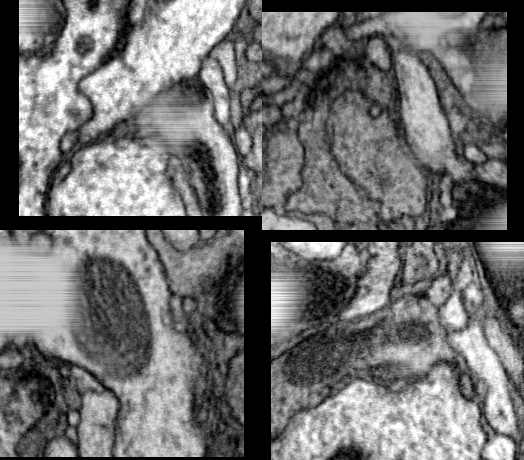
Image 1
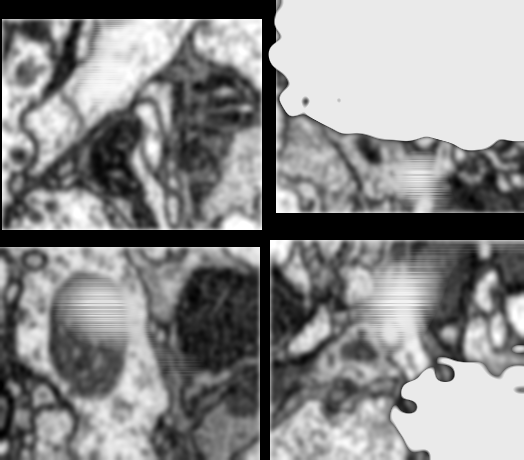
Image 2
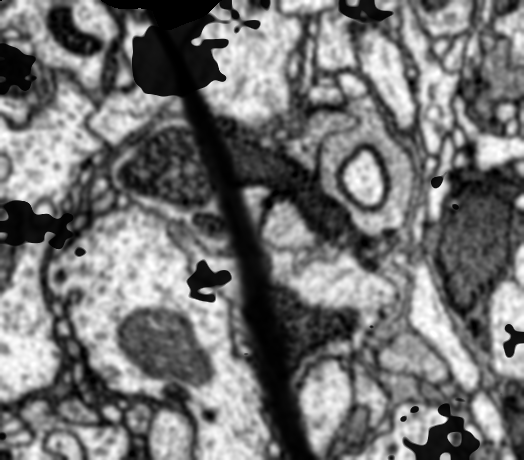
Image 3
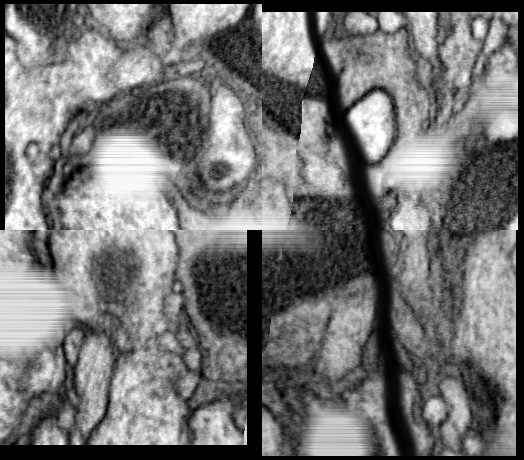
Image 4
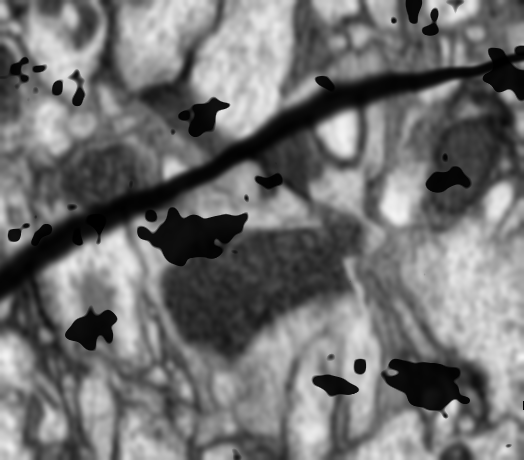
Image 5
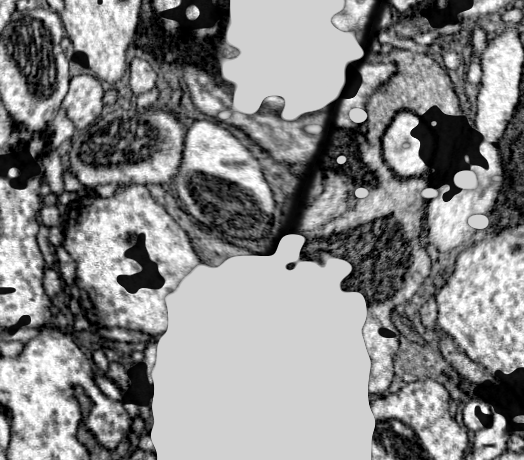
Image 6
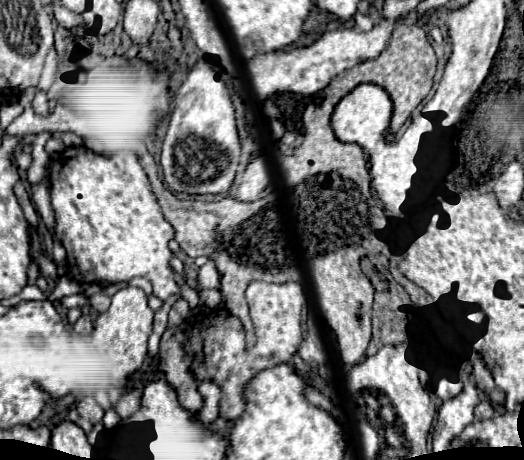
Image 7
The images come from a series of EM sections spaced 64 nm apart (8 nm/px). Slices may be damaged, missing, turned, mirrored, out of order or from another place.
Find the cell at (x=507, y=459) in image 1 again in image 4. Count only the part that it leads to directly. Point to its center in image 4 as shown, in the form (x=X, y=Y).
(x=435, y=408)

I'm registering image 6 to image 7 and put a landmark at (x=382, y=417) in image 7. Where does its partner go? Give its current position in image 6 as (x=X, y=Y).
(x=406, y=447)

